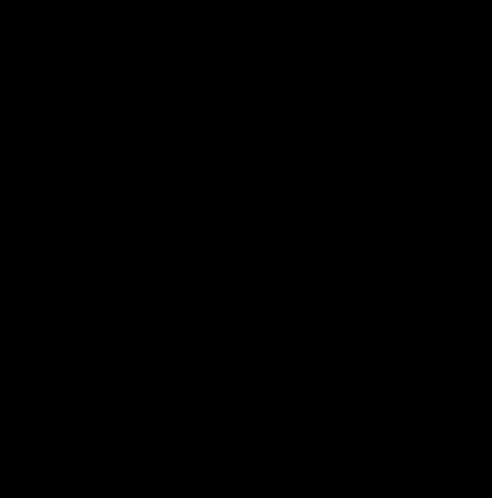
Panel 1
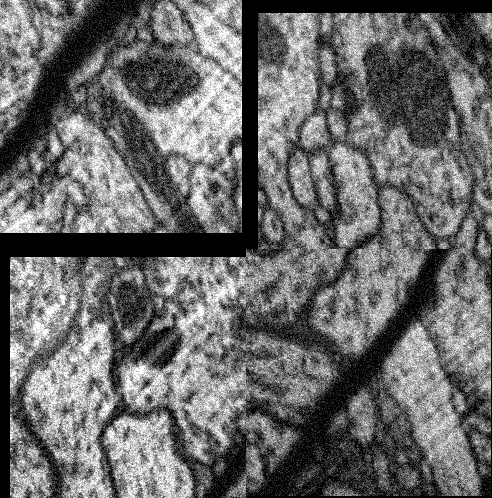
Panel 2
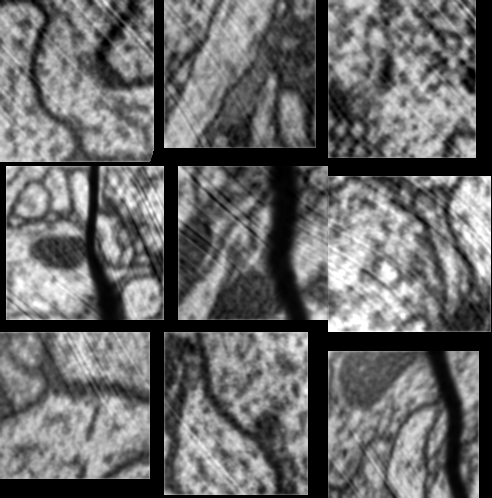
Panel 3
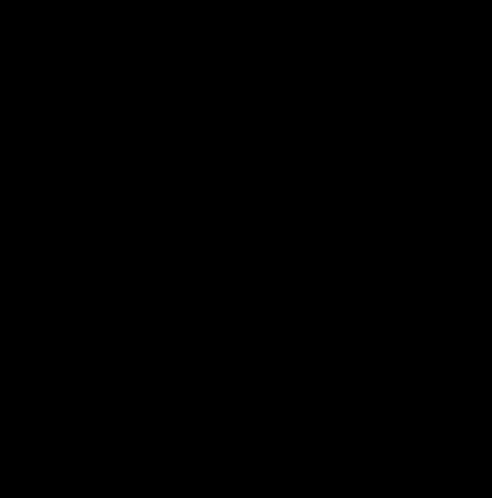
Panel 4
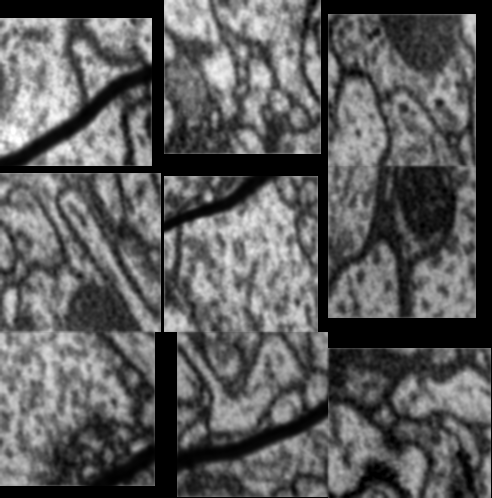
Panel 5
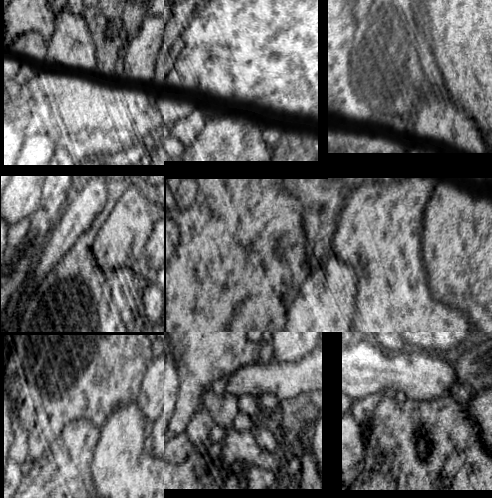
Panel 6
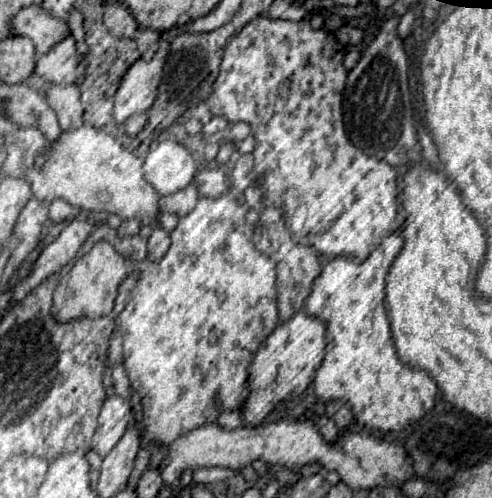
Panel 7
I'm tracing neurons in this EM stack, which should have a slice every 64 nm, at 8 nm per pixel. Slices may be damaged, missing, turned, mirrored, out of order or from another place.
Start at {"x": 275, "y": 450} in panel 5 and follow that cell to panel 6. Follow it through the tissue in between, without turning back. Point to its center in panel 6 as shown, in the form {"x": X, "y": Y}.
{"x": 91, "y": 104}

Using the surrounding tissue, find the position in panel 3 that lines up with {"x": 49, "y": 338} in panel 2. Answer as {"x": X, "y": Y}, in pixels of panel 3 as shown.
{"x": 245, "y": 416}

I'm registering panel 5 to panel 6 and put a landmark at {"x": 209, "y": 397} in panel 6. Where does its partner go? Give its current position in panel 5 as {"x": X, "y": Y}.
{"x": 271, "y": 65}

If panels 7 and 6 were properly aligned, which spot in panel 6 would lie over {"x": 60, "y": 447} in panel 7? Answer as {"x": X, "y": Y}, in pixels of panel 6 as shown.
{"x": 110, "y": 412}

